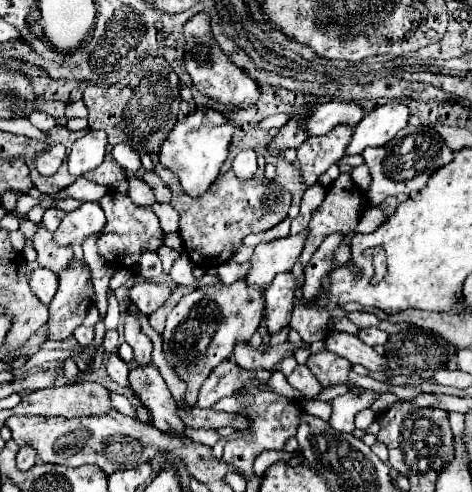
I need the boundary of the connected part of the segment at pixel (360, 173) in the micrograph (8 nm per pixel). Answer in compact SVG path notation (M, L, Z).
M361 164L361 166L353 168L349 174L351 174L351 178L353 178L353 184L357 184L357 188L359 188L359 190L369 190L371 174L369 174L369 170L367 170L367 166L365 166L365 164Z

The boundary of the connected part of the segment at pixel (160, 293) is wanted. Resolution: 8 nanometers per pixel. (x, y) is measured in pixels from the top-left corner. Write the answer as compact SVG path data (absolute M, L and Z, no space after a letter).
M147 282L145 284L133 284L129 294L131 302L143 312L143 314L153 314L159 306L165 304L165 300L171 296L171 286L167 282Z

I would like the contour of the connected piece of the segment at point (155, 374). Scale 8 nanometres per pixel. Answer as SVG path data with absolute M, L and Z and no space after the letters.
M149 364L149 366L131 366L129 370L129 388L131 392L141 400L141 404L149 410L153 426L159 430L175 428L181 430L183 434L183 422L177 416L177 404L161 378L159 370Z

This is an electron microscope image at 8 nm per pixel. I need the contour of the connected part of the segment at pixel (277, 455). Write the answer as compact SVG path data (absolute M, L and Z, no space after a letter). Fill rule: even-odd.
M266 450L263 451L254 461L253 471L256 476L263 476L267 468L279 460L289 461L294 457L286 451Z

